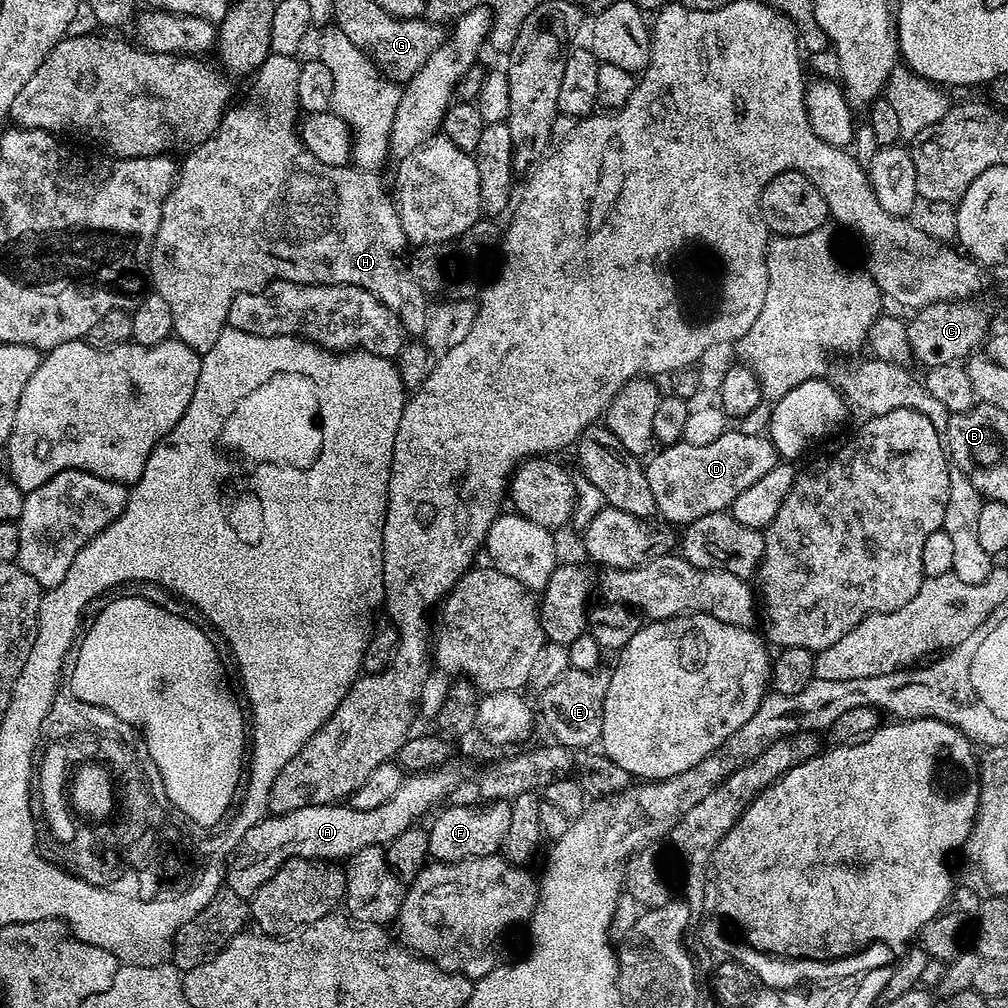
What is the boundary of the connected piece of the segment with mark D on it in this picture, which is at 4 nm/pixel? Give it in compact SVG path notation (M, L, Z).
M724 430L709 440L712 440L709 444L669 444L644 464L659 519L687 526L706 514L731 509L734 498L778 462L776 448L764 434L751 436L741 430Z

